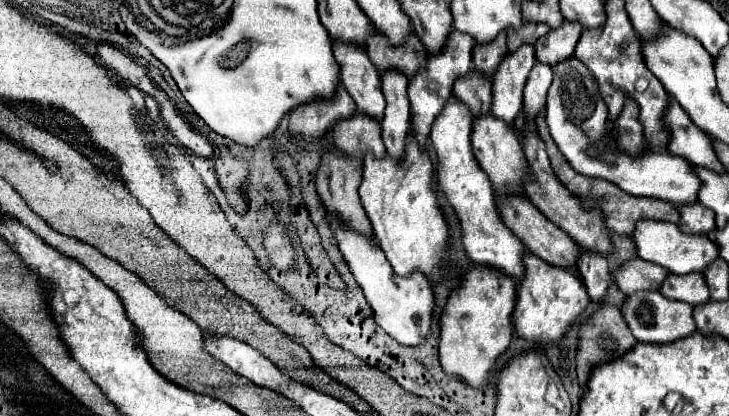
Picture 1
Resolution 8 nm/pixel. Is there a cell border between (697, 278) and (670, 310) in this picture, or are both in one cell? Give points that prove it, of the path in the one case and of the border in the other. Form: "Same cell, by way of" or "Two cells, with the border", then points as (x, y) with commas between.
Two cells, with the border (660, 290), (666, 297), (668, 297), (668, 299), (684, 301), (684, 303), (689, 303), (693, 306)

